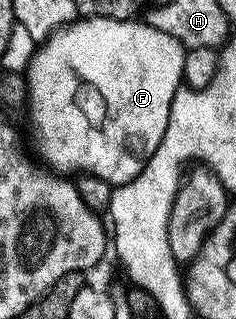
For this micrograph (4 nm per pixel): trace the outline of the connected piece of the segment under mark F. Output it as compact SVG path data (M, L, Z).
M82 17L74 20L68 26L62 26L54 34L49 35L44 42L40 43L33 51L33 58L29 61L27 71L27 85L29 96L27 99L27 111L29 118L33 121L33 126L37 129L37 138L41 141L41 154L45 157L45 162L50 166L50 171L61 176L73 176L82 170L85 174L94 174L97 178L102 178L105 182L120 184L131 182L139 176L139 172L145 167L155 148L163 140L163 132L169 123L169 113L173 98L177 91L182 89L185 76L185 55L187 53L181 41L175 36L167 36L159 32L155 27L150 26L148 21L126 20L124 18L90 18Z

